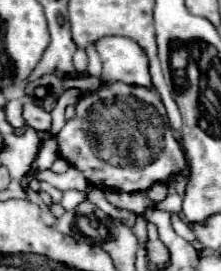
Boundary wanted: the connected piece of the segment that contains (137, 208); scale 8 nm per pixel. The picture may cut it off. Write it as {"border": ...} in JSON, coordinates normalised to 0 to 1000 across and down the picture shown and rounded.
{"border":[[[466,697],[475,734],[529,764],[529,771],[575,771],[602,786],[638,786],[683,764],[683,742],[665,734],[656,705],[638,712],[557,712],[557,705],[511,705],[511,697]]]}

